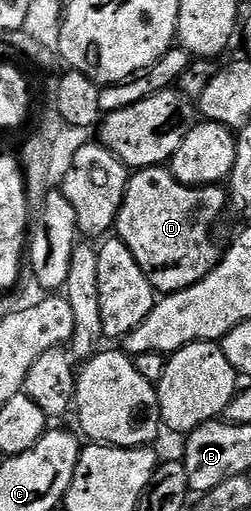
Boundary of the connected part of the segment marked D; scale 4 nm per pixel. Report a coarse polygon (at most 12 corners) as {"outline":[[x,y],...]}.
{"outline":[[130,177],[116,237],[158,295],[219,261],[224,185]]}

